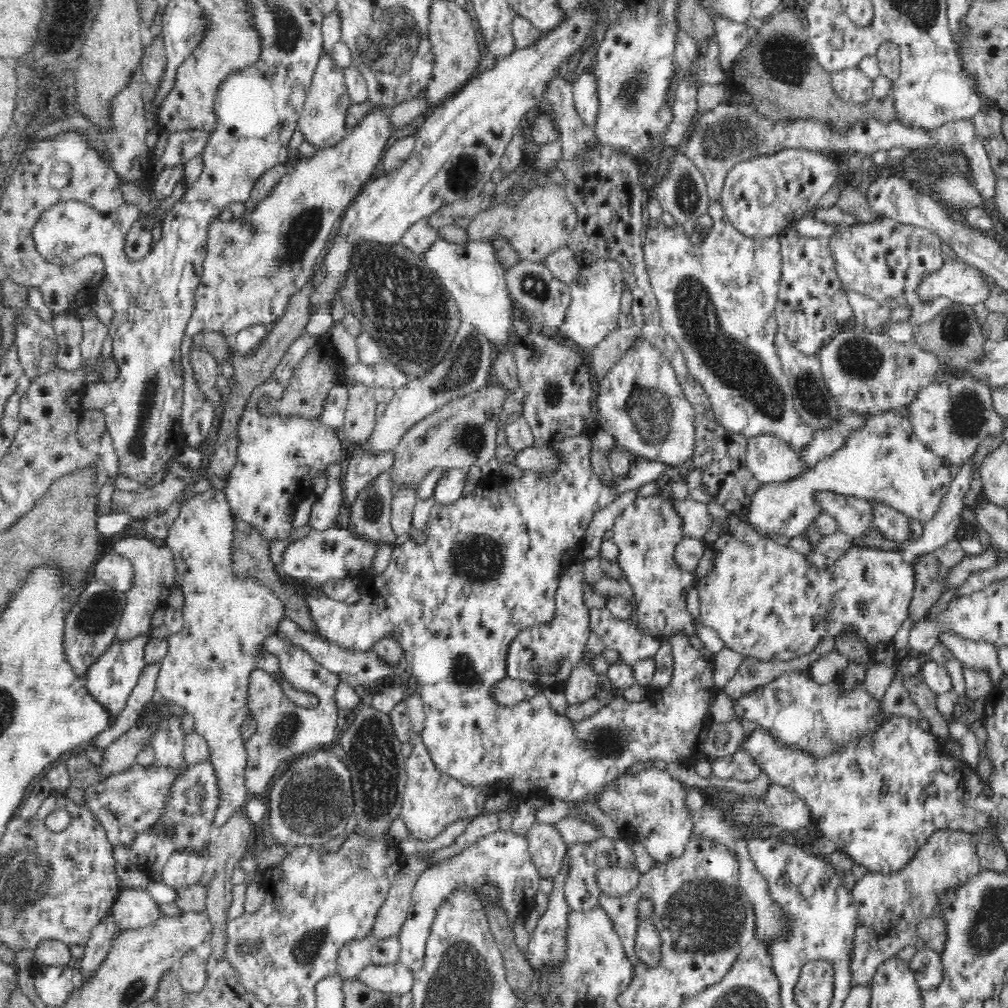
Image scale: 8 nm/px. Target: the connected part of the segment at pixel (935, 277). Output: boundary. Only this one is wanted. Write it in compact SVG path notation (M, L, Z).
M956 258L947 260L937 273L926 277L921 282L919 293L922 298L941 294L954 303L973 308L990 296L994 286L994 282L978 267Z

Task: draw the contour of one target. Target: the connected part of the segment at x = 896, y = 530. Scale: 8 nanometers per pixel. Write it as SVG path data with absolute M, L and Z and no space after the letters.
M868 501L872 511L872 525L875 525L888 538L902 540L907 544L908 522L907 516L894 507L884 505L882 501Z

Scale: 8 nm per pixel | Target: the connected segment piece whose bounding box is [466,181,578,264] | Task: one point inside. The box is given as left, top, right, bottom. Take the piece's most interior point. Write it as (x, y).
(536, 224)

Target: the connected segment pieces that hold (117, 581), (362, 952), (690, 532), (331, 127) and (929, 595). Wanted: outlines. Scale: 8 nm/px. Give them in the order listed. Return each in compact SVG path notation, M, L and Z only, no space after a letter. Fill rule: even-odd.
M106 549L96 564L94 563L94 579L110 584L120 592L126 592L130 588L132 578L132 561L114 549Z
M370 937L346 944L336 956L336 975L344 981L355 980L359 971L373 962L372 950Z
M659 478L652 484L655 484L655 488L657 488L654 496L665 498L670 507L676 512L676 515L678 515L684 536L700 539L700 536L706 532L706 528L710 524L710 521L708 521L710 520L710 515L708 514L708 509L706 509L707 504L702 504L702 502L693 500L690 497L686 500L676 499L669 490L666 478Z
M324 55L314 73L314 80L306 94L305 105L298 117L298 130L304 141L316 150L336 146L347 137L347 112L353 102L347 94L343 68L338 66L331 55Z
M932 553L916 556L913 559L912 569L914 574L914 590L908 610L910 620L912 620L909 636L913 626L918 621L924 620L926 611L938 600L942 594L942 588L944 588L944 576L937 570L937 561Z

